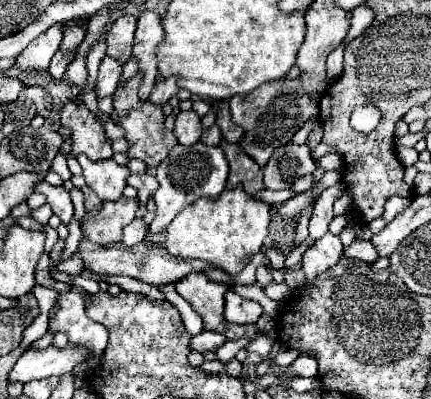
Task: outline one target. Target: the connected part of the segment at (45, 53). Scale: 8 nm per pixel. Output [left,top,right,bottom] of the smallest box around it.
[16,25,62,71]

